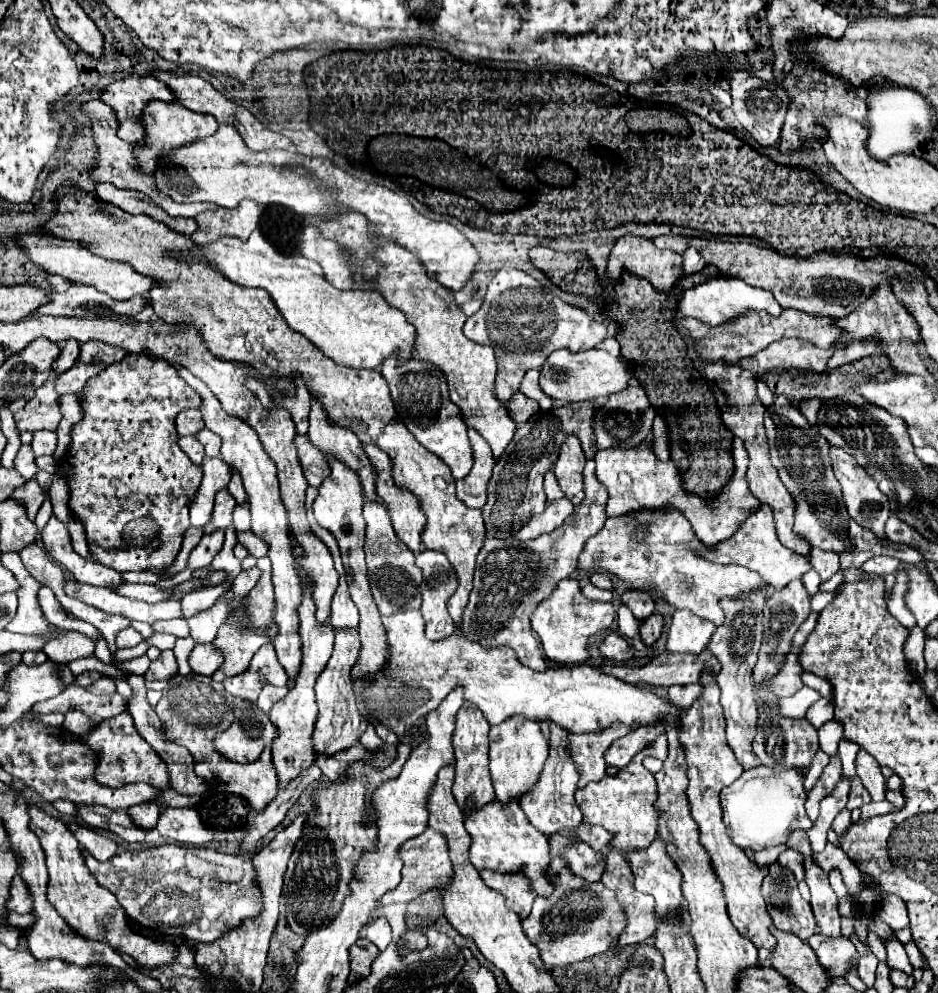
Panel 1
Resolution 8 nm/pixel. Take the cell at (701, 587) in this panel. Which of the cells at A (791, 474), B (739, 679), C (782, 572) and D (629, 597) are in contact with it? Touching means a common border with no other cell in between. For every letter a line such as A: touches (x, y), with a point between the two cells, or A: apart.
A: apart
B: touches (734, 597)
C: touches (734, 564)
D: touches (638, 591)

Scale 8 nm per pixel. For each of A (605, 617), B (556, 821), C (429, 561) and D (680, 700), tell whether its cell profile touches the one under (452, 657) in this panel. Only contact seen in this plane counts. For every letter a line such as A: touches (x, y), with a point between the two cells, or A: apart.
A: touches (575, 663)
B: touches (558, 724)
C: touches (426, 635)
D: touches (674, 705)

